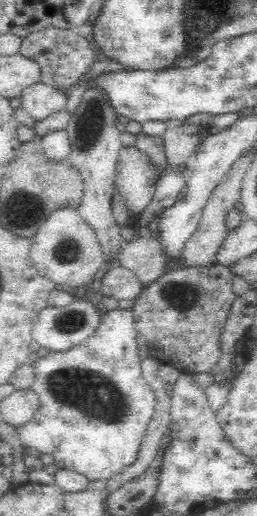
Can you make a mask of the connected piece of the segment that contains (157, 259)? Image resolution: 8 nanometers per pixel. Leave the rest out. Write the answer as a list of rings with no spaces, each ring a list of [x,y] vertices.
[[[136,236],[131,242],[125,242],[118,252],[122,266],[129,268],[145,286],[160,278],[166,272],[166,257],[163,246],[154,236]]]

